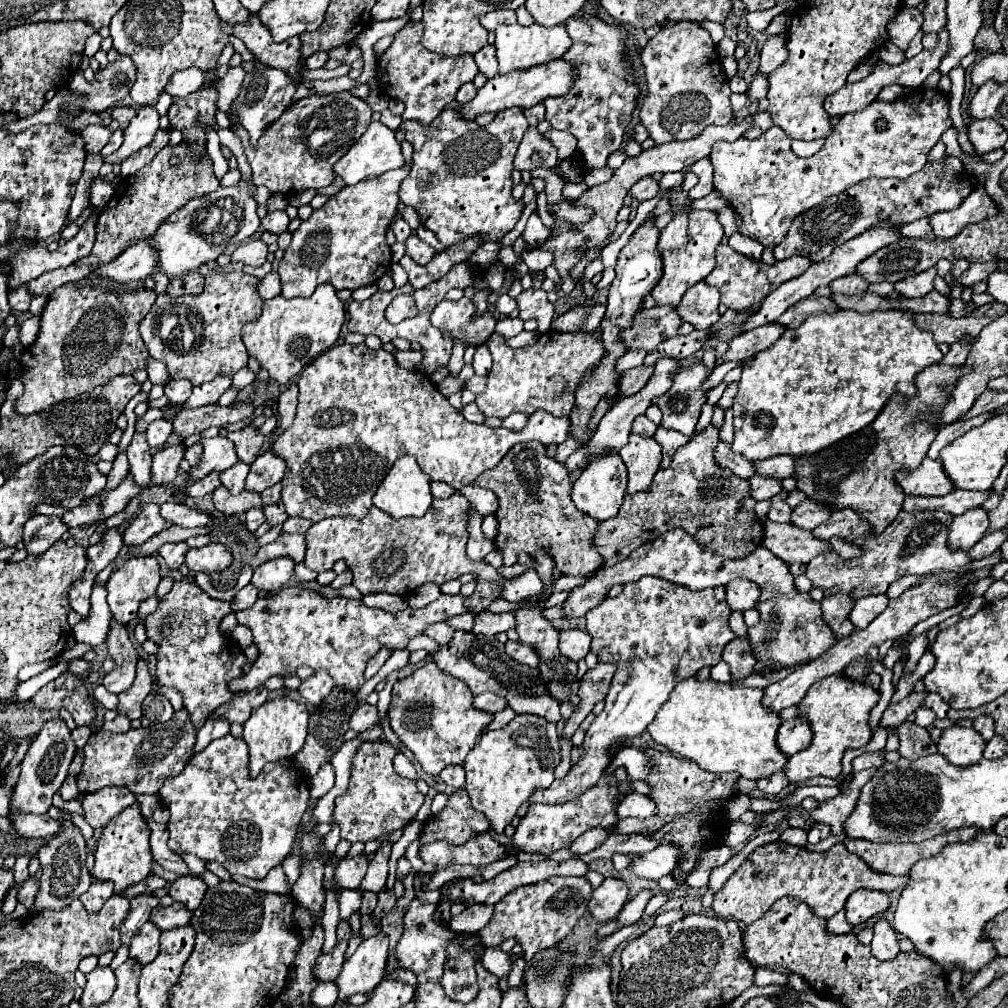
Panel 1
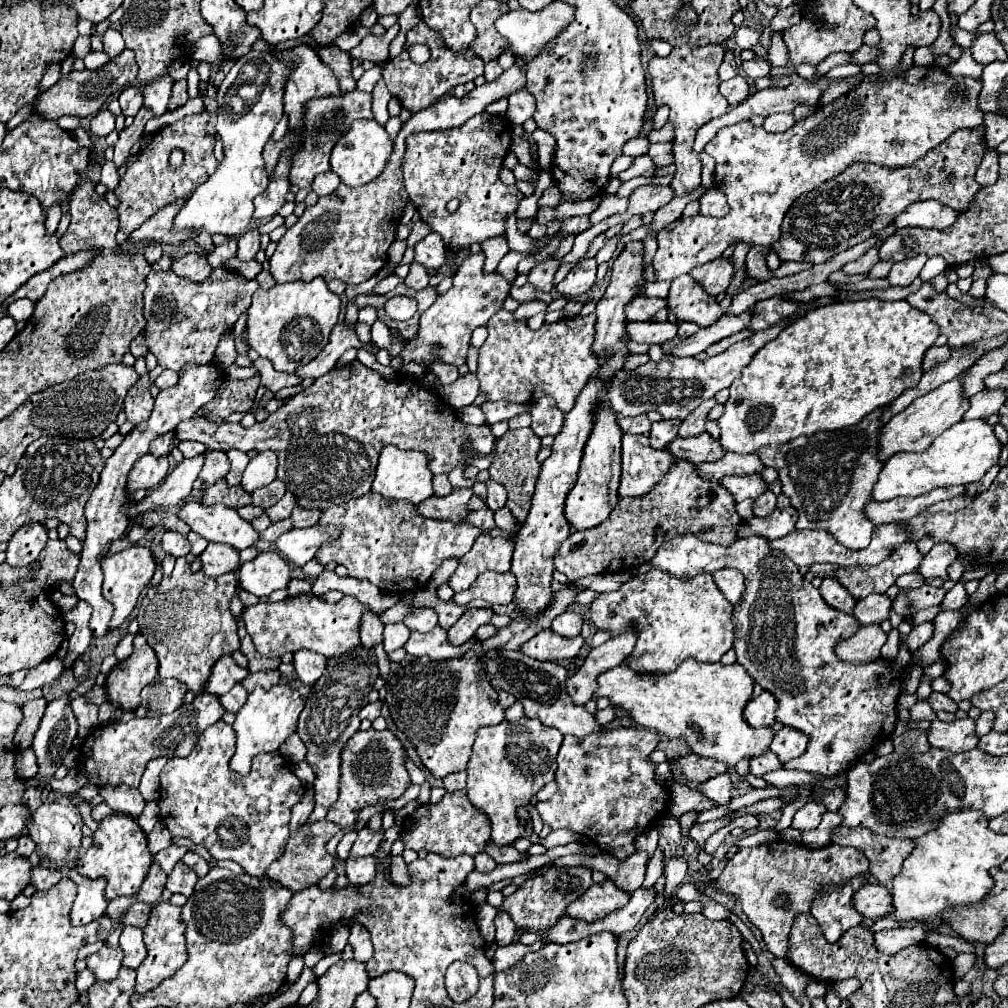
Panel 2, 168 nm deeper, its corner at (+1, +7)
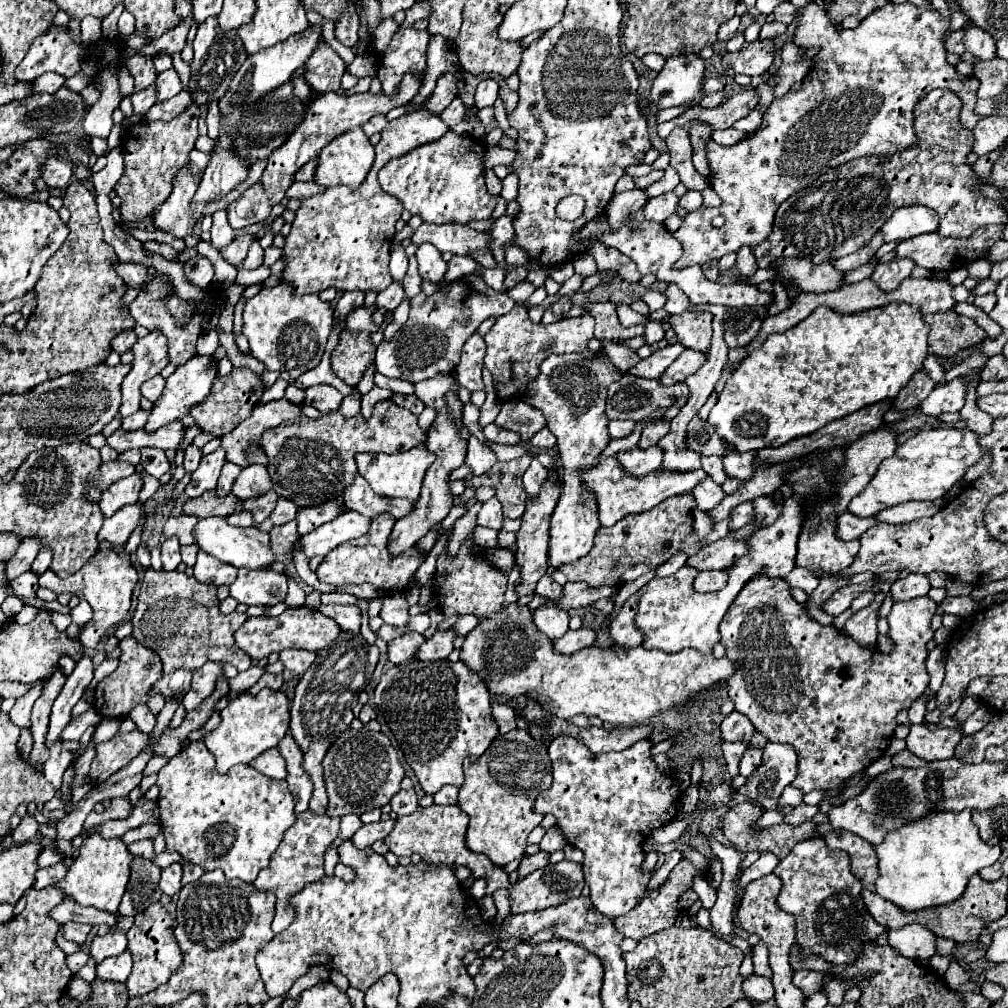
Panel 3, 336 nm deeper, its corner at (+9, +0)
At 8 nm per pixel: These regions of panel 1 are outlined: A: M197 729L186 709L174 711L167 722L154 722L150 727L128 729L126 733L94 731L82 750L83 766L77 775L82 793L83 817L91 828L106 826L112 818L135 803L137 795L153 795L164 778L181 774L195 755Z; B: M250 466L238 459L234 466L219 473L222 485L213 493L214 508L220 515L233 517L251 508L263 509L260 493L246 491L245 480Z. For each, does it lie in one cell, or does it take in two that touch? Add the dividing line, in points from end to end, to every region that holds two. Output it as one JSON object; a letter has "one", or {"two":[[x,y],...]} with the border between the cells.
{"A":{"two":[[84,795],[107,785],[124,786],[136,795]]},"B":{"two":[[223,484],[232,494],[237,494],[244,489]]}}

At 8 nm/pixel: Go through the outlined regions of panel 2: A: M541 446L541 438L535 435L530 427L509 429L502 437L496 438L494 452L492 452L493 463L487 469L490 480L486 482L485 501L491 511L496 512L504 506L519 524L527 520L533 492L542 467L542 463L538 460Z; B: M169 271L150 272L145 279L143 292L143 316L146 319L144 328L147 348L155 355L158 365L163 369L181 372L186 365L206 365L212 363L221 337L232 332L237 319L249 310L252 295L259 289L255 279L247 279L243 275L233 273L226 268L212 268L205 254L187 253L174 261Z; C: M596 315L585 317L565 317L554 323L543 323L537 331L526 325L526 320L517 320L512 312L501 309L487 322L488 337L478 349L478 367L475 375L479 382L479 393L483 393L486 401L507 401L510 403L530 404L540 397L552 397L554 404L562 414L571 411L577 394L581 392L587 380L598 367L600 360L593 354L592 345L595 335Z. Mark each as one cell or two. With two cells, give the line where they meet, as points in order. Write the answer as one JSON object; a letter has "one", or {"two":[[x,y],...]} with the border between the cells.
{"A":{"two":[[490,480],[498,482],[506,490],[504,505]]},"B":{"two":[[212,268],[208,276],[200,282],[180,276],[171,270]]},"C":"one"}

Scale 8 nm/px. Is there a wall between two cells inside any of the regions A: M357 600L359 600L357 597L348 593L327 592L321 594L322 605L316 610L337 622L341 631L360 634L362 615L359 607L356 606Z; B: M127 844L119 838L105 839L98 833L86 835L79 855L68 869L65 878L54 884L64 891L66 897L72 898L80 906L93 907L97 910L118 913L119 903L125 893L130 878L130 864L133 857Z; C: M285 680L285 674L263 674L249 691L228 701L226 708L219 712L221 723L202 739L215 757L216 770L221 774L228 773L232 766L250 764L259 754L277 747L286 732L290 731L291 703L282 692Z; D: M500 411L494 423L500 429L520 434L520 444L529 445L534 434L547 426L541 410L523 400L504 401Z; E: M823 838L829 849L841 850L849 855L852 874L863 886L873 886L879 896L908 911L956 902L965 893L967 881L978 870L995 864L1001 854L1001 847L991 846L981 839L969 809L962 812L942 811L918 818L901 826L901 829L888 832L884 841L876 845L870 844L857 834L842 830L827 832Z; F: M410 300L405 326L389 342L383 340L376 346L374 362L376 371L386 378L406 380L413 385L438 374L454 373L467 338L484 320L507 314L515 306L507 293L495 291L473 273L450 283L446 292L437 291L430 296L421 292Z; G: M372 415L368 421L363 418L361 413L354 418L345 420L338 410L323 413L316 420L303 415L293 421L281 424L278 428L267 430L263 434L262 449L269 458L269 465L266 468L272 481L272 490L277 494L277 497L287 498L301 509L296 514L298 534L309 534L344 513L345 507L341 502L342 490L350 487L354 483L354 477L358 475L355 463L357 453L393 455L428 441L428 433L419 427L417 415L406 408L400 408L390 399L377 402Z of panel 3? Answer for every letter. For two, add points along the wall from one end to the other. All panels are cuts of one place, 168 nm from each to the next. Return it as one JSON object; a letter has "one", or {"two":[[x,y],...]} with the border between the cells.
{"A":{"two":[[322,605],[336,602],[352,603],[355,605]]},"B":"one","C":{"two":[[281,689],[274,690],[265,686],[256,694],[248,691]]},"D":"one","E":{"two":[[874,845],[873,851],[877,859],[878,876],[873,885]]},"F":"one","G":{"two":[[340,500],[337,498],[328,499],[321,503],[306,505],[300,508]]}}

